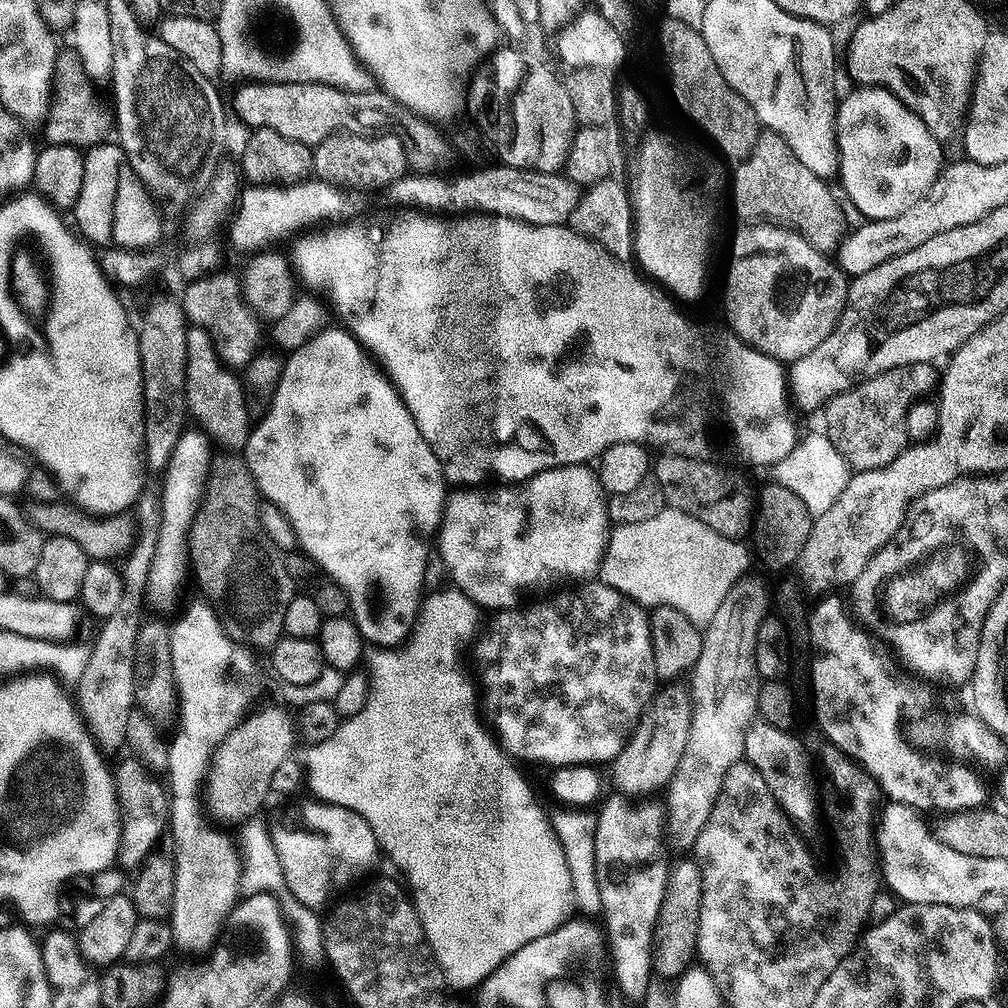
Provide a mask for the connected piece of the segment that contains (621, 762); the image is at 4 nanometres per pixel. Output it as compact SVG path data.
M676 682L669 683L667 686L661 687L656 695L652 697L644 707L644 712L640 716L639 722L636 724L628 741L625 742L623 750L616 755L615 760L611 761L612 780L616 783L615 791L619 795L627 798L648 798L651 792L658 793L664 790L671 782L671 776L678 767L678 762L682 758L682 752L686 747L687 732L690 730L691 722L691 698L689 689Z

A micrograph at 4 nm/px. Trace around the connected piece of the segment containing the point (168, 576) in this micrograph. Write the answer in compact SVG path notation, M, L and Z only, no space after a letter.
M188 428L185 429L185 432L179 436L179 440L174 446L173 450L171 451L170 458L167 459L167 466L164 468L163 473L161 475L162 479L162 490L160 492L160 496L158 495L158 503L160 505L160 528L159 528L159 536L158 540L156 542L156 549L154 551L154 556L152 557L152 562L150 562L150 568L147 576L147 584L145 585L143 591L145 593L145 605L150 609L150 607L158 612L158 614L164 614L160 612L168 612L170 611L176 604L178 600L178 596L180 594L180 588L185 580L185 578L188 578L188 573L190 570L190 565L188 562L188 532L190 526L193 524L193 519L197 514L197 510L200 509L201 504L201 498L204 497L205 492L205 484L208 481L208 474L209 474L209 466L212 463L214 459L214 450L212 447L212 443L210 439L208 439L208 436L205 435L204 432L200 431L200 429L197 428Z

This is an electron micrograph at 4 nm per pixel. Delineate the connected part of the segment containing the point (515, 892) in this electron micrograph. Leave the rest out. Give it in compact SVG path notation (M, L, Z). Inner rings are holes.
M447 586L448 588L440 588L437 592L432 592L421 599L418 611L415 614L414 623L408 632L406 639L402 646L376 646L367 653L366 664L368 660L368 670L366 669L366 677L368 681L368 697L365 699L365 704L353 716L341 719L337 728L331 734L330 738L326 738L324 742L318 742L311 745L307 749L309 751L302 756L303 767L306 769L306 788L312 792L311 795L317 800L323 800L325 803L342 806L346 810L354 810L362 818L366 818L366 822L370 826L370 830L374 830L374 838L376 839L379 851L384 852L392 859L392 864L401 872L403 883L410 889L412 898L412 905L416 908L418 918L422 922L422 930L426 934L428 944L432 948L434 958L440 964L440 968L444 971L444 979L449 989L455 988L469 988L475 990L480 987L482 981L489 976L498 966L502 966L502 962L506 962L506 958L510 958L510 954L514 954L518 950L522 950L530 942L534 942L534 938L542 938L542 934L550 934L556 928L567 924L569 920L573 919L574 909L576 908L575 896L571 890L571 880L569 867L566 866L566 857L562 854L562 845L556 837L555 831L551 826L549 820L549 813L546 808L536 801L536 792L528 785L528 780L519 772L517 761L513 760L503 748L500 747L500 741L496 739L495 735L486 727L485 721L482 719L481 713L478 711L478 690L464 678L463 672L460 670L460 651L464 648L464 639L468 636L468 631L476 624L476 612L478 613L478 605L473 602L466 594L462 594L460 589L455 586Z

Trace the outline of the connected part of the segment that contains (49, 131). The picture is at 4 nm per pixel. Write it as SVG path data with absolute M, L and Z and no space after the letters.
M71 46L61 47L56 54L52 75L52 104L42 131L48 144L65 144L86 150L101 143L112 128L112 112L100 102L94 102L82 58Z

